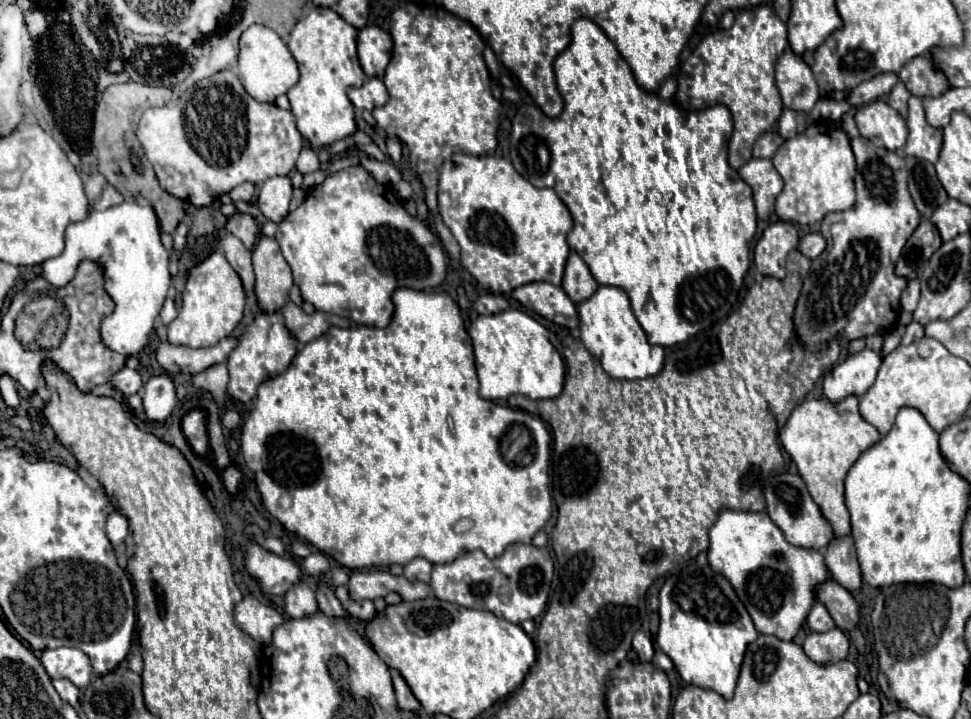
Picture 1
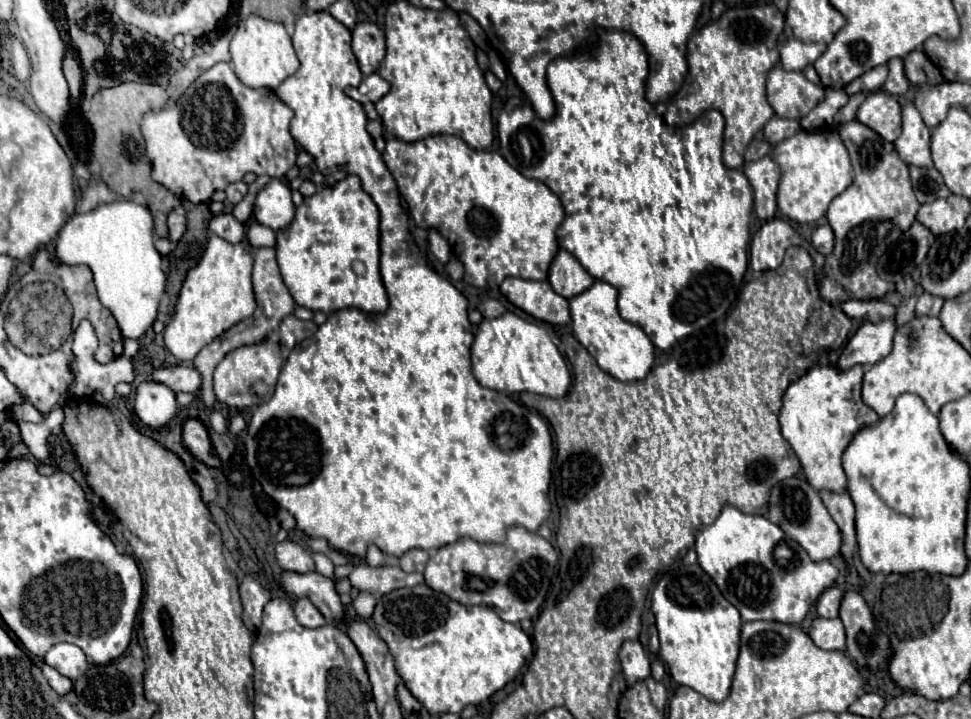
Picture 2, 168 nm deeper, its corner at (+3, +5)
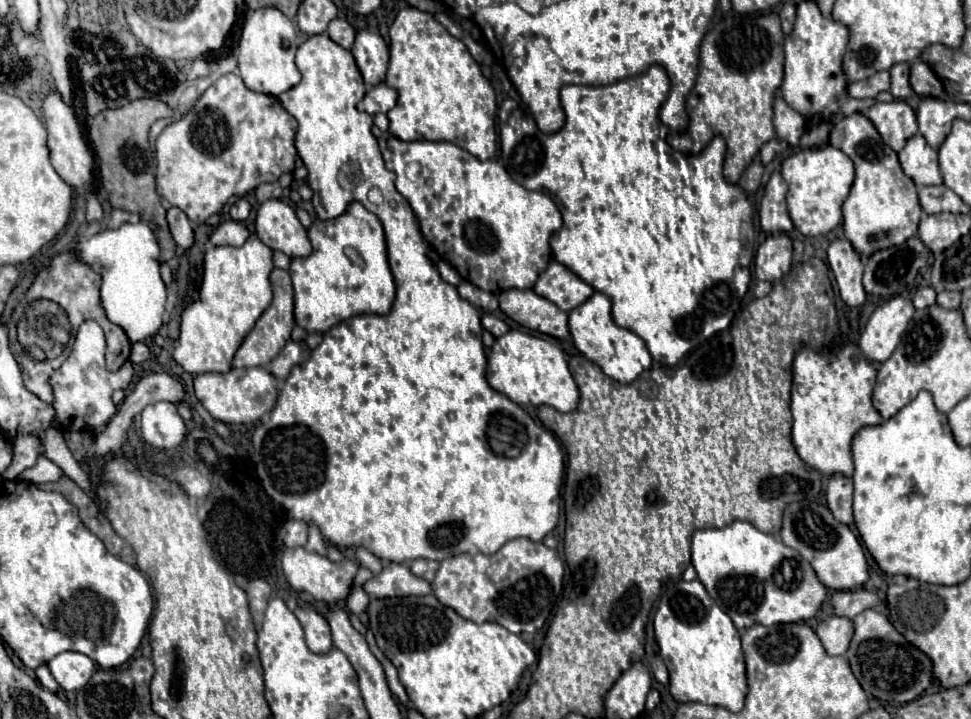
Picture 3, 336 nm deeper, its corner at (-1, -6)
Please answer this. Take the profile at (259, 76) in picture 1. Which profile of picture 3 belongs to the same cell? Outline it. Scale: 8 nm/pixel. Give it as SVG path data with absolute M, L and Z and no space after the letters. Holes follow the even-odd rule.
M274 6L254 10L252 16L246 20L240 38L238 68L244 84L254 92L262 92L270 96L280 96L288 88L296 86L302 78L294 64L296 48L298 48L298 36L290 18L286 18Z

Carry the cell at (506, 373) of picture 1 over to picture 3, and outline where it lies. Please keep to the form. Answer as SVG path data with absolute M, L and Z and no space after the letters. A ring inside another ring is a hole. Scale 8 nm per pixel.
M509 330L494 342L488 356L486 378L494 390L506 394L520 406L548 404L560 412L572 412L580 400L563 350L546 338L536 338L522 330Z

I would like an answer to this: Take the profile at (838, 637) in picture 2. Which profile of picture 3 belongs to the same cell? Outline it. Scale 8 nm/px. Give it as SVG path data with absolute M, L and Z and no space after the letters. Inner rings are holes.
M832 614L818 624L816 634L822 640L828 654L832 654L832 656L846 654L846 650L850 646L850 640L854 636L854 624L852 624L850 618Z

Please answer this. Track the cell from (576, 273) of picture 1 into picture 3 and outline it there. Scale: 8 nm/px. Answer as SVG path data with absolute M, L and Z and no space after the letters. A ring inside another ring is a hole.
M552 260L548 268L540 274L540 280L534 284L532 290L538 296L544 296L554 302L564 312L574 310L594 294L592 286L588 286L584 280L580 280L556 260Z

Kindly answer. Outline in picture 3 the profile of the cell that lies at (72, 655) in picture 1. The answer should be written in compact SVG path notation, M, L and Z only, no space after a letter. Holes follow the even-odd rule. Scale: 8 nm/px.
M62 652L48 662L54 680L62 690L80 690L96 670L96 664L80 652Z

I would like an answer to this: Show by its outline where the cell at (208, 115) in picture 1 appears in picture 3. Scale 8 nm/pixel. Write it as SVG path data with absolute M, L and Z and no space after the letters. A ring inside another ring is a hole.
M224 74L222 78L218 78L200 98L198 102L194 104L194 108L178 122L172 122L170 126L166 126L162 130L162 134L158 136L156 140L156 190L160 194L160 198L172 206L178 206L180 210L186 212L186 216L192 220L192 222L204 222L206 218L210 218L212 214L218 214L222 210L222 206L226 204L226 200L230 196L244 196L248 194L250 190L258 188L260 184L264 182L276 182L282 174L294 170L294 160L296 160L296 148L294 148L294 136L296 136L296 130L298 128L298 122L282 108L280 100L276 96L268 96L268 94L260 94L260 92L252 92L244 86L242 78L238 74Z

